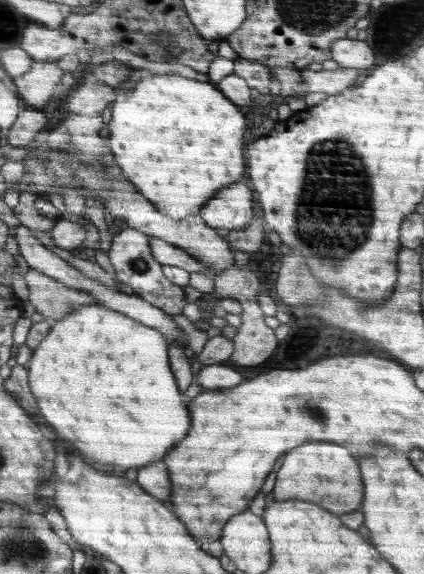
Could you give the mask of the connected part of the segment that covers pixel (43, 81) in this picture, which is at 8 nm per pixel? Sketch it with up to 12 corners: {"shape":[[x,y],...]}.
{"shape":[[35,61],[16,78],[31,108],[57,96],[65,70],[59,61]]}

